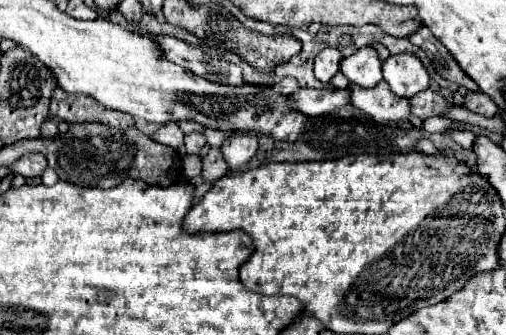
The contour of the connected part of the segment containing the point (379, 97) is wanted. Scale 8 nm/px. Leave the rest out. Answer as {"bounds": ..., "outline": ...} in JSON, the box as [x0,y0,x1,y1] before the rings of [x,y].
{"bounds":[351,81,409,121],"outline":[[[385,81],[377,83],[371,89],[351,85],[351,105],[369,113],[375,121],[405,121],[409,119],[409,101],[405,97],[397,97]]]}

